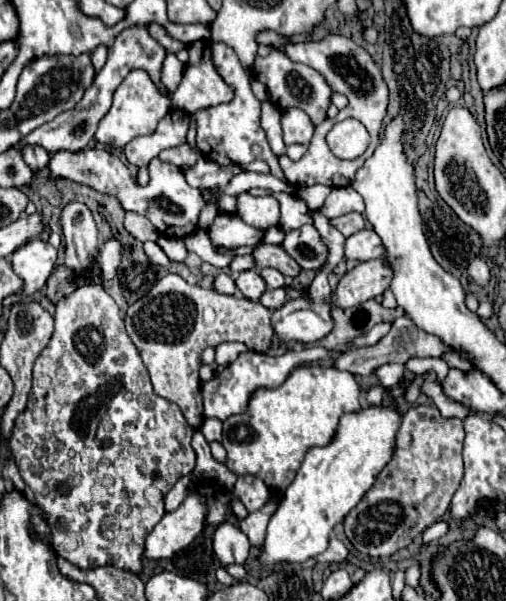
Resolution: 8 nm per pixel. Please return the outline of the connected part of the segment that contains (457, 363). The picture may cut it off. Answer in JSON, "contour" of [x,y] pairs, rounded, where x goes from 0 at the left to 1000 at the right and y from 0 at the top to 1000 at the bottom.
{"contour":[[[883,587],[883,591],[875,591],[875,597],[887,604],[887,611],[895,611],[895,614],[911,614],[911,617],[927,617],[927,614],[935,614],[915,594],[907,594],[907,591],[899,591],[899,587]]]}

